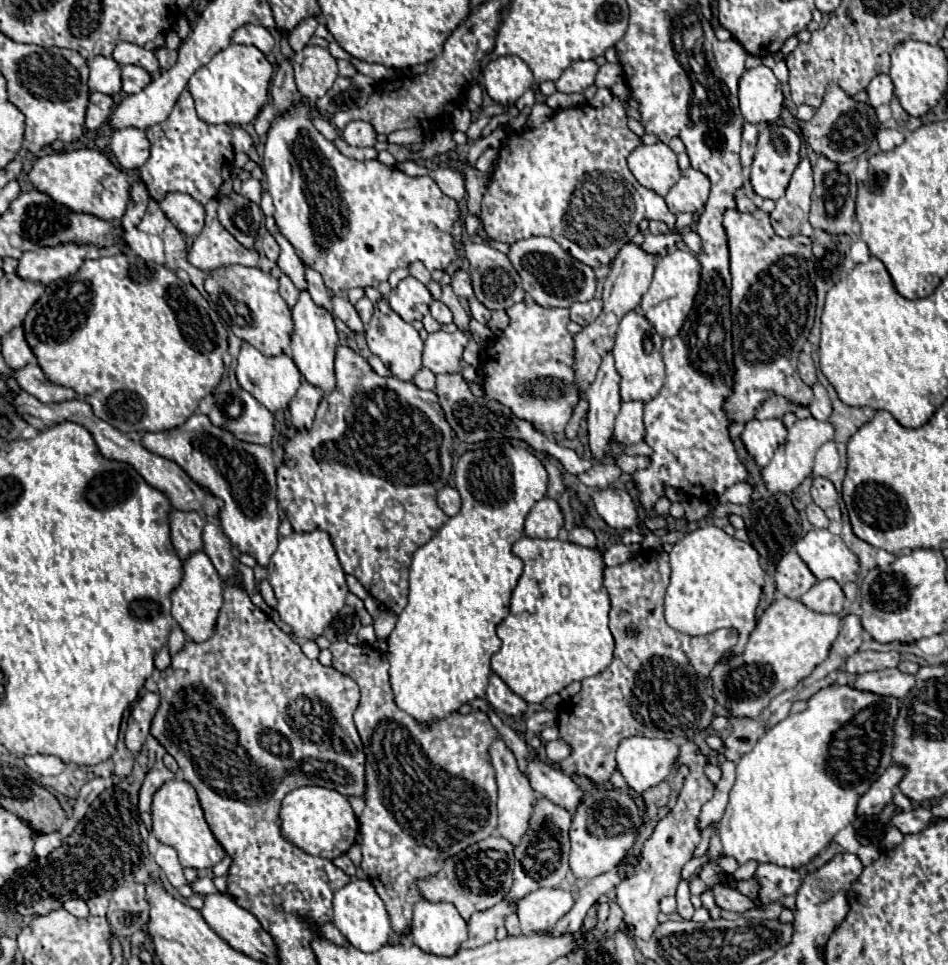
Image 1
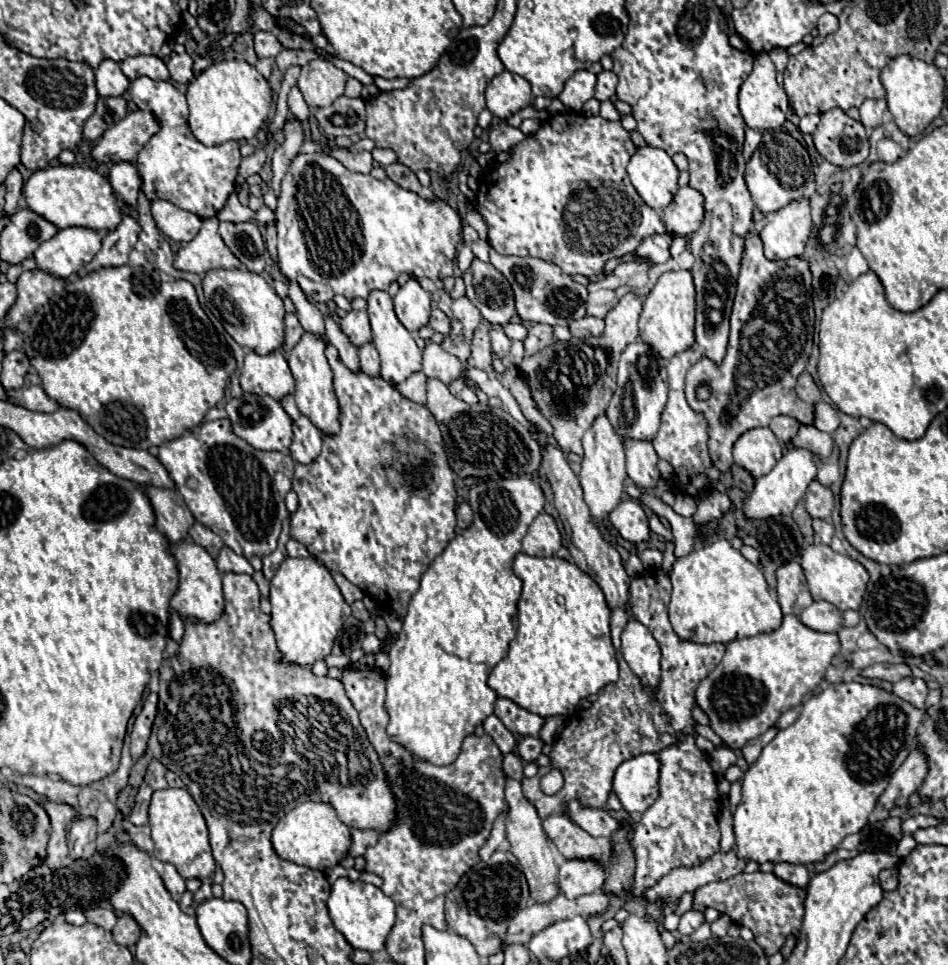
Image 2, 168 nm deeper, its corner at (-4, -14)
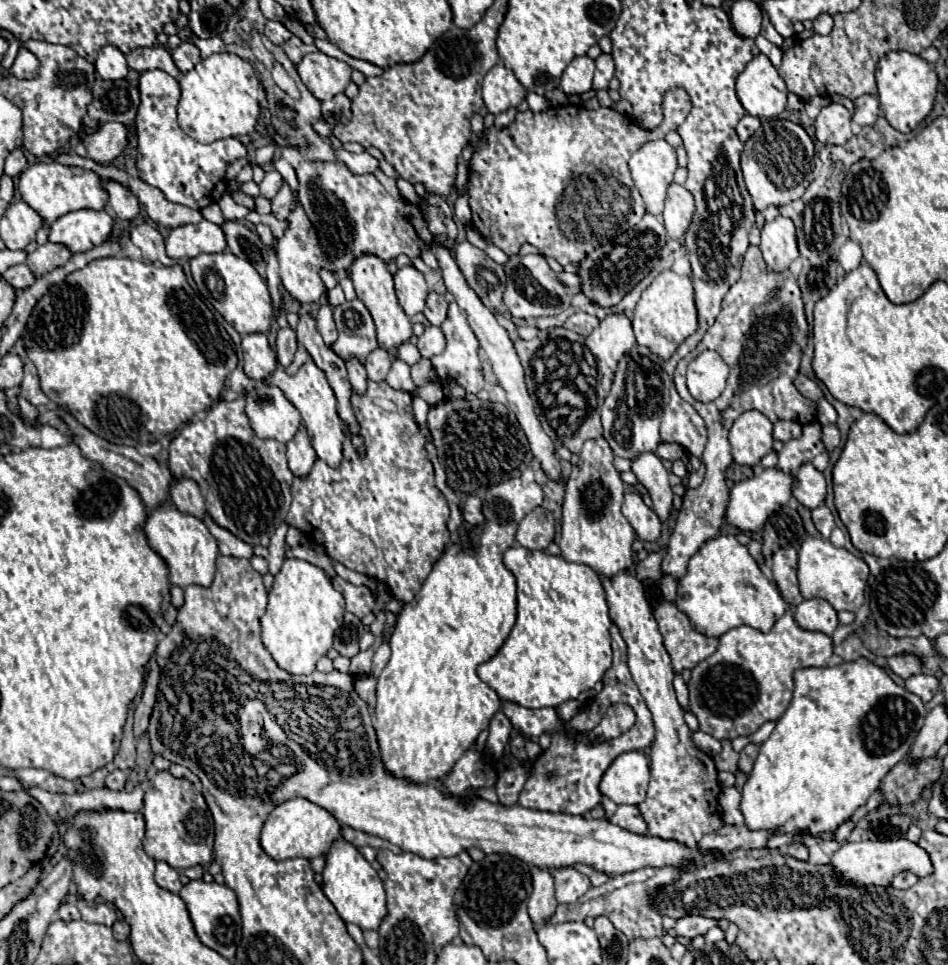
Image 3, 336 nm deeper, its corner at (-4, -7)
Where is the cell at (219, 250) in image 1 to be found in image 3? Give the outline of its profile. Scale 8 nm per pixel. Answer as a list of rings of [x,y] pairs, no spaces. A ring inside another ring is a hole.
[[[201,219],[197,225],[179,225],[173,227],[167,243],[167,255],[173,259],[179,257],[197,257],[199,253],[217,253],[227,247],[223,229],[207,219]]]

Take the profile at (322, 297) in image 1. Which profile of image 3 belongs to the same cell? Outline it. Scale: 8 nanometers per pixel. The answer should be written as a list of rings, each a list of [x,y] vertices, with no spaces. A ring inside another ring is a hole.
[[[349,359],[347,361],[347,371],[349,371],[349,383],[351,383],[353,391],[357,395],[365,393],[365,389],[367,389],[367,373],[365,373],[365,367],[357,359]]]

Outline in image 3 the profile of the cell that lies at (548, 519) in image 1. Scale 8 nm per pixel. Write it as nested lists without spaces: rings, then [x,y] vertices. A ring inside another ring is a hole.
[[[535,507],[519,523],[515,539],[523,547],[527,547],[527,549],[539,549],[539,551],[543,551],[553,541],[553,535],[555,535],[553,515],[547,509],[543,509],[543,507]]]

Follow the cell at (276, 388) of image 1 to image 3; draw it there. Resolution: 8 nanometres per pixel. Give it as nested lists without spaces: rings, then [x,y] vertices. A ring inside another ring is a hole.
[[[251,333],[243,337],[243,353],[245,353],[245,375],[263,381],[277,367],[277,355],[267,343],[265,333]]]

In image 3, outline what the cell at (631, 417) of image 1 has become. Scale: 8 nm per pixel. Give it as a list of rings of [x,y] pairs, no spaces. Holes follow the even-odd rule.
[[[643,453],[637,461],[633,461],[631,467],[637,481],[649,491],[657,517],[661,521],[667,521],[673,509],[673,491],[667,479],[667,469],[663,467],[661,459],[653,453]]]

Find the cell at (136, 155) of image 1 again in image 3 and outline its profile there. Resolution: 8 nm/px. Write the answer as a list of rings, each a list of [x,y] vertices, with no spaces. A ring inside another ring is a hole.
[[[109,181],[109,183],[105,183],[105,191],[109,195],[107,203],[109,203],[111,211],[119,219],[131,221],[131,219],[137,217],[137,213],[139,213],[139,201],[137,201],[137,197],[129,189],[125,189],[123,185],[119,185],[115,181]]]

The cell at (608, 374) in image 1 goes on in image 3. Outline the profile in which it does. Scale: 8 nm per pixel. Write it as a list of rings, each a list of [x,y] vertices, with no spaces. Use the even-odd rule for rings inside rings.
[[[589,439],[583,445],[577,467],[573,467],[565,483],[563,501],[563,537],[561,557],[565,561],[589,565],[601,577],[613,577],[629,571],[633,565],[633,541],[635,531],[621,513],[623,503],[623,481],[619,471],[613,467],[613,453],[605,439]]]

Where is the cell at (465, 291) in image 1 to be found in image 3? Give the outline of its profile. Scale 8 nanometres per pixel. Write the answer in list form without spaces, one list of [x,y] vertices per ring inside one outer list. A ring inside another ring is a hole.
[[[455,301],[449,305],[447,321],[441,325],[441,329],[447,337],[447,347],[441,355],[431,359],[437,381],[441,385],[453,385],[455,383],[455,385],[463,387],[467,393],[479,393],[487,385],[485,377],[483,377],[483,371],[481,371],[481,361],[479,361],[479,341],[477,341],[473,329],[469,327],[469,323],[467,323],[465,311]]]

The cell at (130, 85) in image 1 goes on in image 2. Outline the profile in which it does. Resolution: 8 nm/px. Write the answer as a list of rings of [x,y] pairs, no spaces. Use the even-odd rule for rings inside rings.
[[[139,76],[131,82],[131,98],[141,110],[151,110],[161,120],[161,130],[139,152],[139,174],[143,180],[143,194],[147,200],[167,200],[199,218],[213,218],[225,206],[229,194],[235,190],[235,178],[241,162],[239,142],[231,140],[219,146],[201,144],[189,124],[189,108],[185,94],[171,82],[155,82]]]

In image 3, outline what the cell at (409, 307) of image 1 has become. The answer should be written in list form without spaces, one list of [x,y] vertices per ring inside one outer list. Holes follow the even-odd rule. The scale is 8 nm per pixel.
[[[405,265],[405,267],[397,269],[397,273],[393,277],[395,277],[397,299],[403,307],[403,311],[409,317],[423,311],[425,299],[427,299],[427,293],[429,293],[423,275],[413,265]]]

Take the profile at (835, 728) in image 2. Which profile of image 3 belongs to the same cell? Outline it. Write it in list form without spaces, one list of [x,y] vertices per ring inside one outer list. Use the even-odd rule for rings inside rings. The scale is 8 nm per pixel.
[[[859,657],[857,661],[847,661],[847,663],[841,663],[841,665],[835,665],[835,667],[807,667],[807,669],[799,669],[793,673],[793,681],[795,681],[795,691],[793,691],[793,699],[787,707],[787,711],[777,719],[775,723],[775,729],[771,733],[771,737],[759,747],[759,755],[755,759],[755,767],[743,787],[743,799],[741,799],[741,811],[745,815],[745,823],[749,829],[775,829],[777,833],[783,833],[783,831],[795,831],[795,829],[809,829],[813,835],[815,833],[821,833],[821,831],[835,831],[839,823],[843,823],[845,819],[849,819],[855,809],[859,809],[861,805],[867,803],[867,799],[871,797],[871,793],[879,787],[881,779],[889,773],[889,769],[893,769],[911,749],[921,725],[923,725],[923,719],[927,715],[927,709],[925,709],[925,703],[909,693],[907,689],[899,687],[883,667],[875,665],[873,661],[865,659],[865,657]]]

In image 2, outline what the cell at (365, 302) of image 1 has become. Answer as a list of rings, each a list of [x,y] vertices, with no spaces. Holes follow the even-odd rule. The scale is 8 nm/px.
[[[351,310],[351,312],[347,312],[345,318],[339,320],[339,326],[355,346],[371,342],[371,326],[369,326],[367,312]]]

